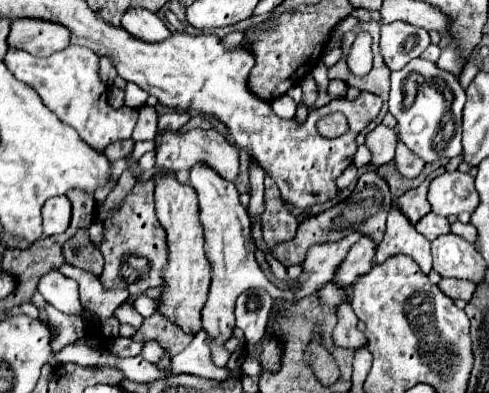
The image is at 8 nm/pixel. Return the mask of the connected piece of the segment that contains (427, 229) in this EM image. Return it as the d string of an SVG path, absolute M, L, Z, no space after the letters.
M430 212L420 220L420 224L416 224L416 232L420 232L424 238L428 238L432 242L438 236L448 234L450 232L450 224L448 224L448 220L444 216L438 216L438 214Z

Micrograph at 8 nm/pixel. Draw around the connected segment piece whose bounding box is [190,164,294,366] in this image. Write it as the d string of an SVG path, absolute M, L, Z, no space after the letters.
M196 164L196 168L190 170L190 184L198 194L200 222L204 228L204 250L212 268L210 292L208 292L206 306L202 310L202 330L210 338L212 362L216 366L226 366L230 352L224 348L224 344L228 338L232 338L236 328L236 320L234 320L236 298L248 288L264 288L274 296L274 300L283 298L293 301L294 291L278 290L260 270L254 258L256 248L250 238L250 218L246 208L238 200L238 190L234 188L234 184L228 180L220 180L220 176L216 176L216 172L212 172L210 168L204 168L204 164Z

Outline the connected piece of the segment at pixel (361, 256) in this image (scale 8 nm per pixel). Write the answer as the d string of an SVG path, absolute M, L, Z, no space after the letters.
M360 238L348 252L348 256L342 260L338 270L334 272L334 278L330 280L338 288L352 288L354 282L366 274L372 268L372 258L374 258L374 248L372 240Z

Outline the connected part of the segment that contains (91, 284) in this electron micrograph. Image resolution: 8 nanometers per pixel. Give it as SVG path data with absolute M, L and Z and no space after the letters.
M62 264L58 268L60 274L74 278L80 286L80 302L82 308L96 314L100 320L106 320L114 314L114 310L130 296L126 288L106 290L98 278L94 278L90 272L84 272L80 268L74 268L70 264Z

